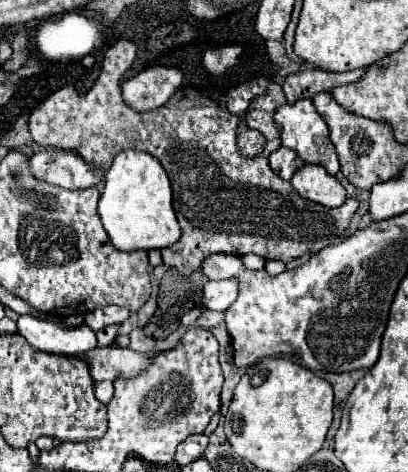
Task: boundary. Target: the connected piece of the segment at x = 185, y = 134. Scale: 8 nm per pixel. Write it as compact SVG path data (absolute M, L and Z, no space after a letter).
M118 40L116 44L106 47L102 62L102 71L92 90L86 94L78 94L72 84L64 86L50 94L41 101L37 107L30 111L28 127L32 132L34 142L42 146L54 146L72 150L78 154L84 154L88 162L94 166L100 166L102 170L108 170L112 166L112 160L118 152L128 148L138 148L144 152L150 152L156 156L164 170L170 176L172 190L174 190L174 210L180 224L180 240L172 246L166 246L160 250L162 262L170 268L176 268L180 274L188 276L196 270L200 270L202 258L206 258L210 252L226 252L226 254L258 254L264 260L282 260L290 262L292 258L298 258L306 252L318 252L326 248L328 244L334 244L340 240L342 232L348 228L354 212L358 210L358 200L348 198L340 208L326 208L320 204L314 204L310 200L304 200L296 194L290 182L276 176L268 166L268 154L272 154L276 148L282 146L278 128L274 124L274 112L286 104L286 96L282 88L276 82L270 82L268 94L262 98L254 98L250 112L246 116L246 126L252 130L258 130L264 138L264 150L252 158L246 158L240 154L236 136L238 136L238 118L234 114L228 114L228 110L216 106L224 102L224 94L216 88L180 88L164 106L150 110L150 112L136 112L122 100L122 77L126 70L131 68L136 57L136 45L130 40Z

